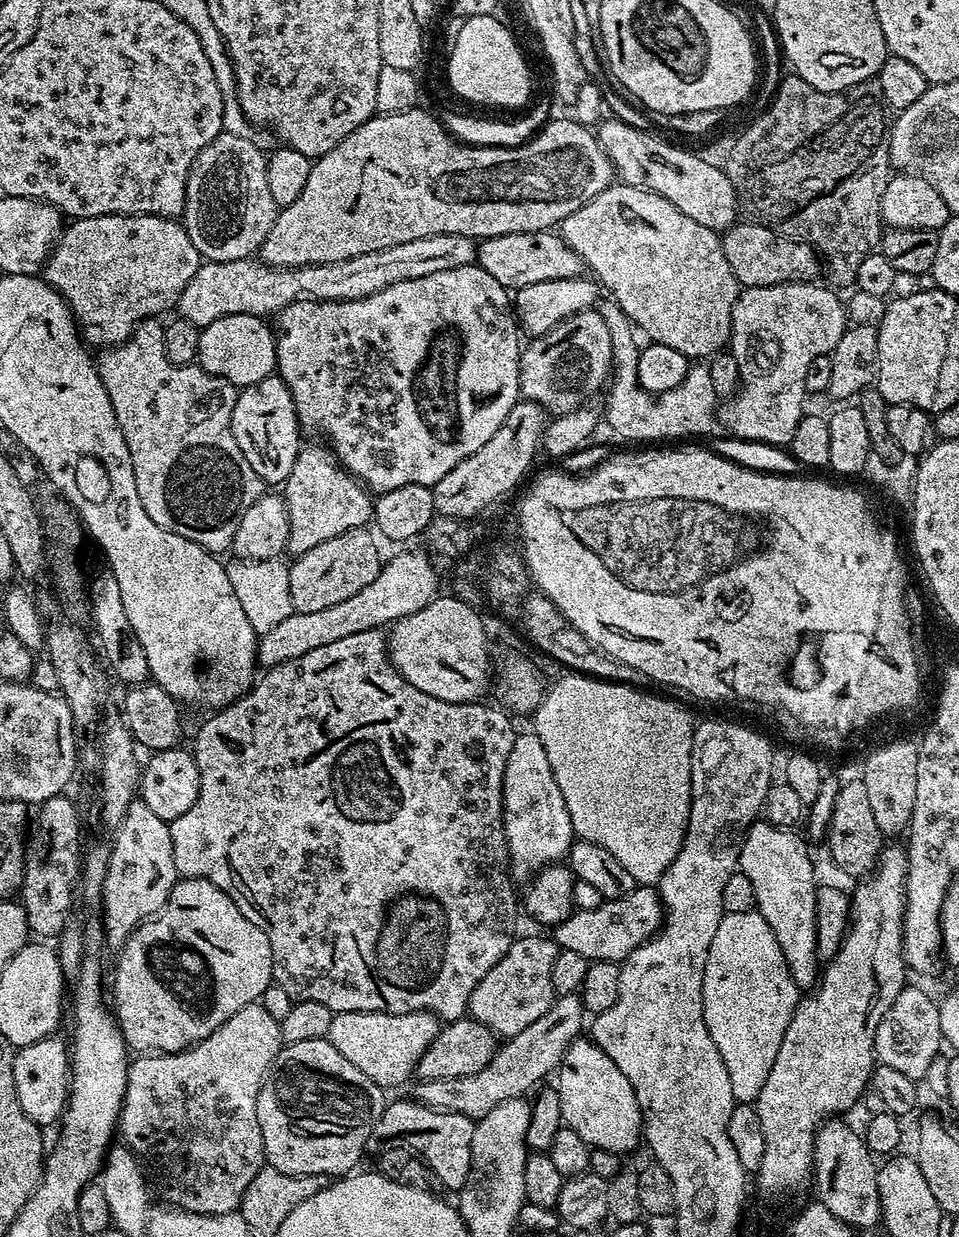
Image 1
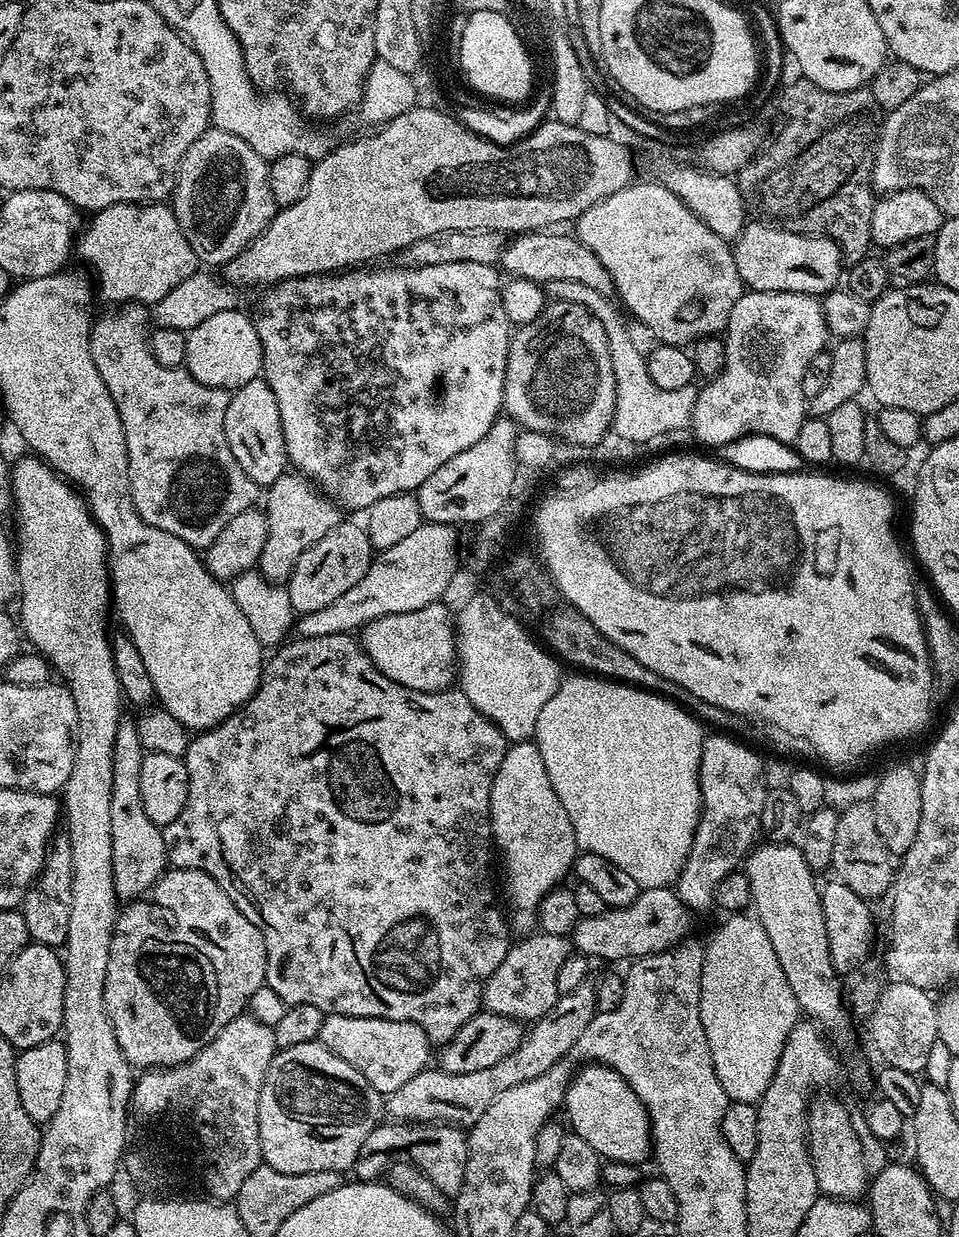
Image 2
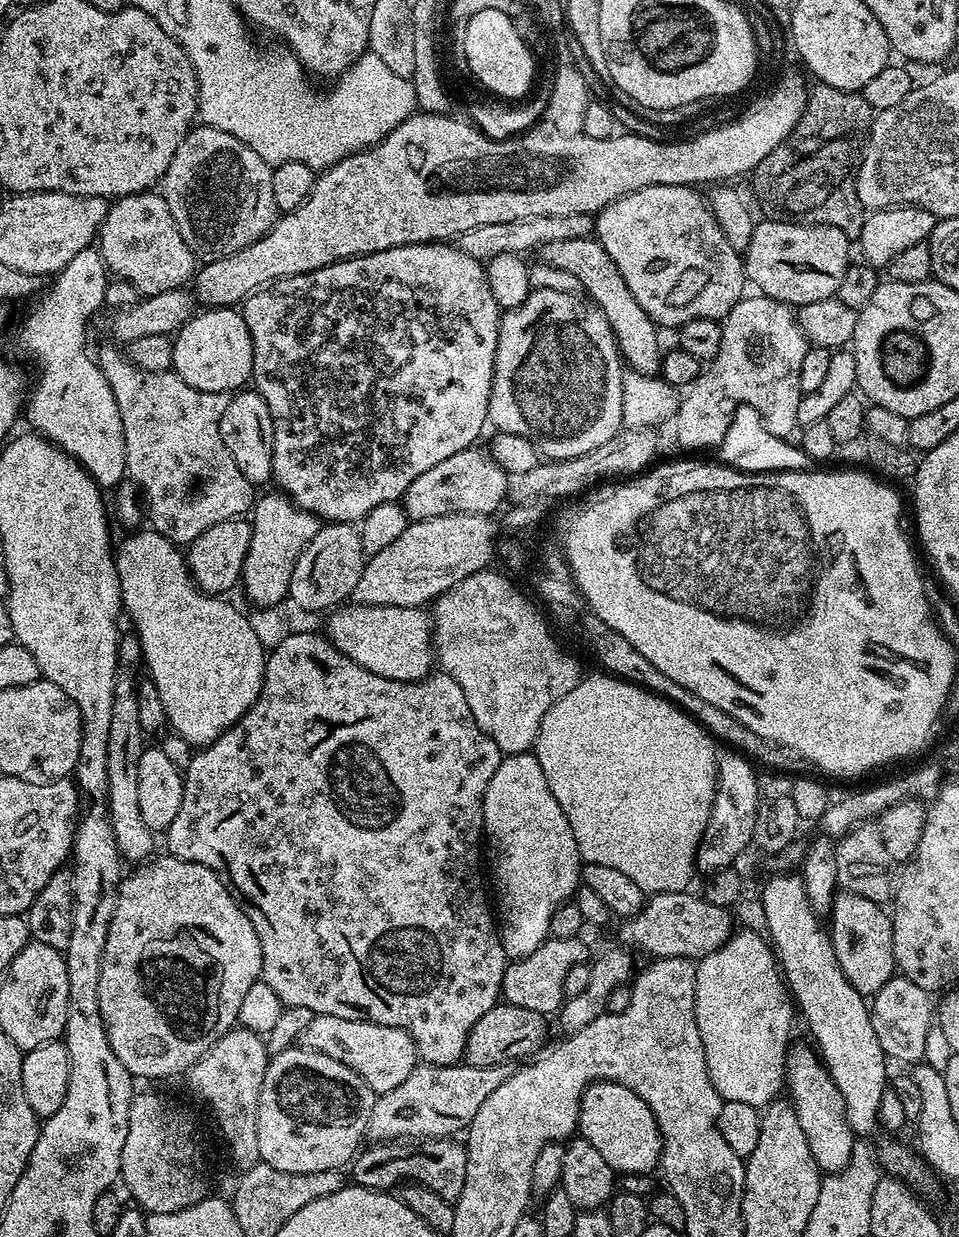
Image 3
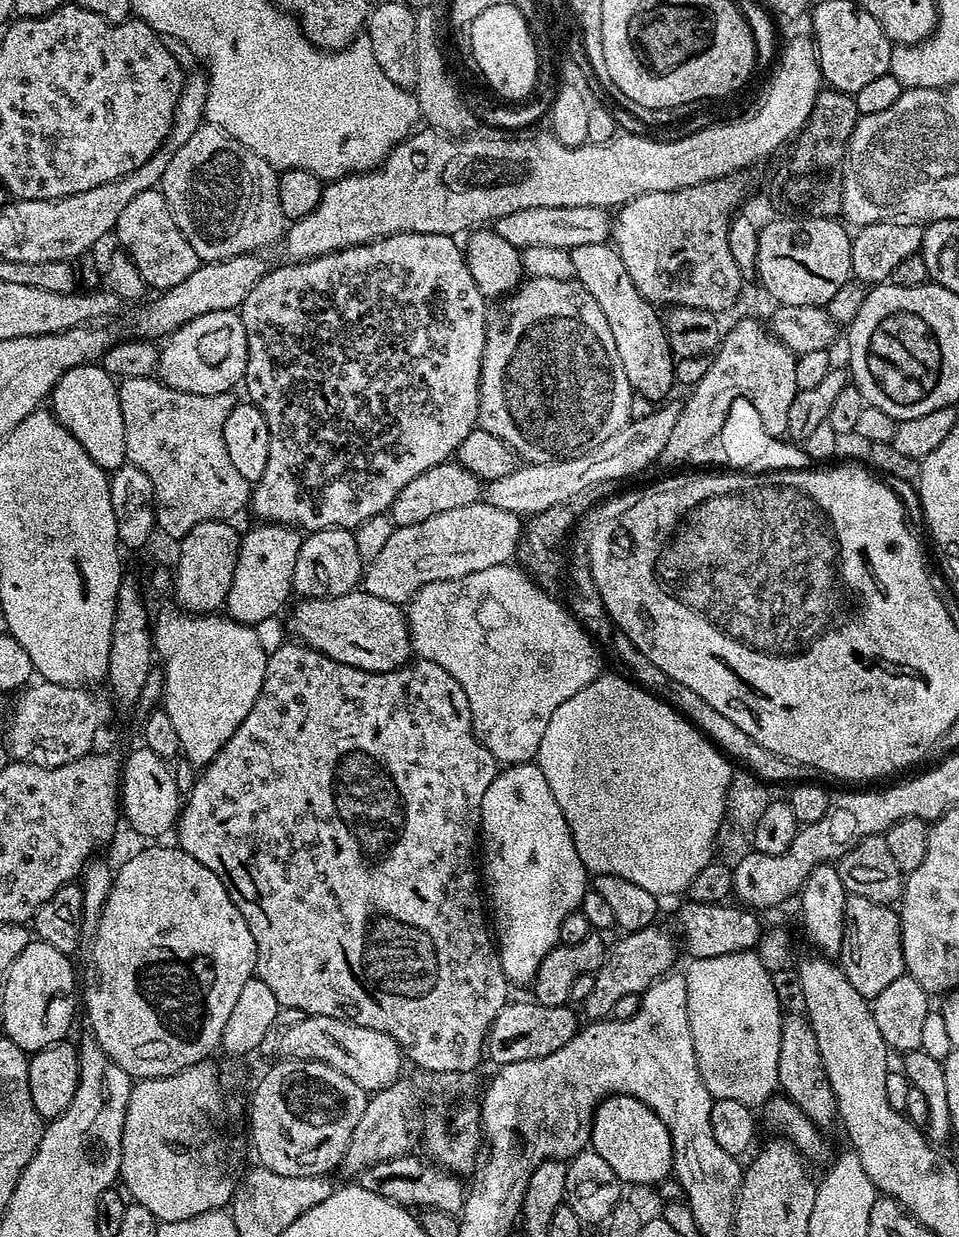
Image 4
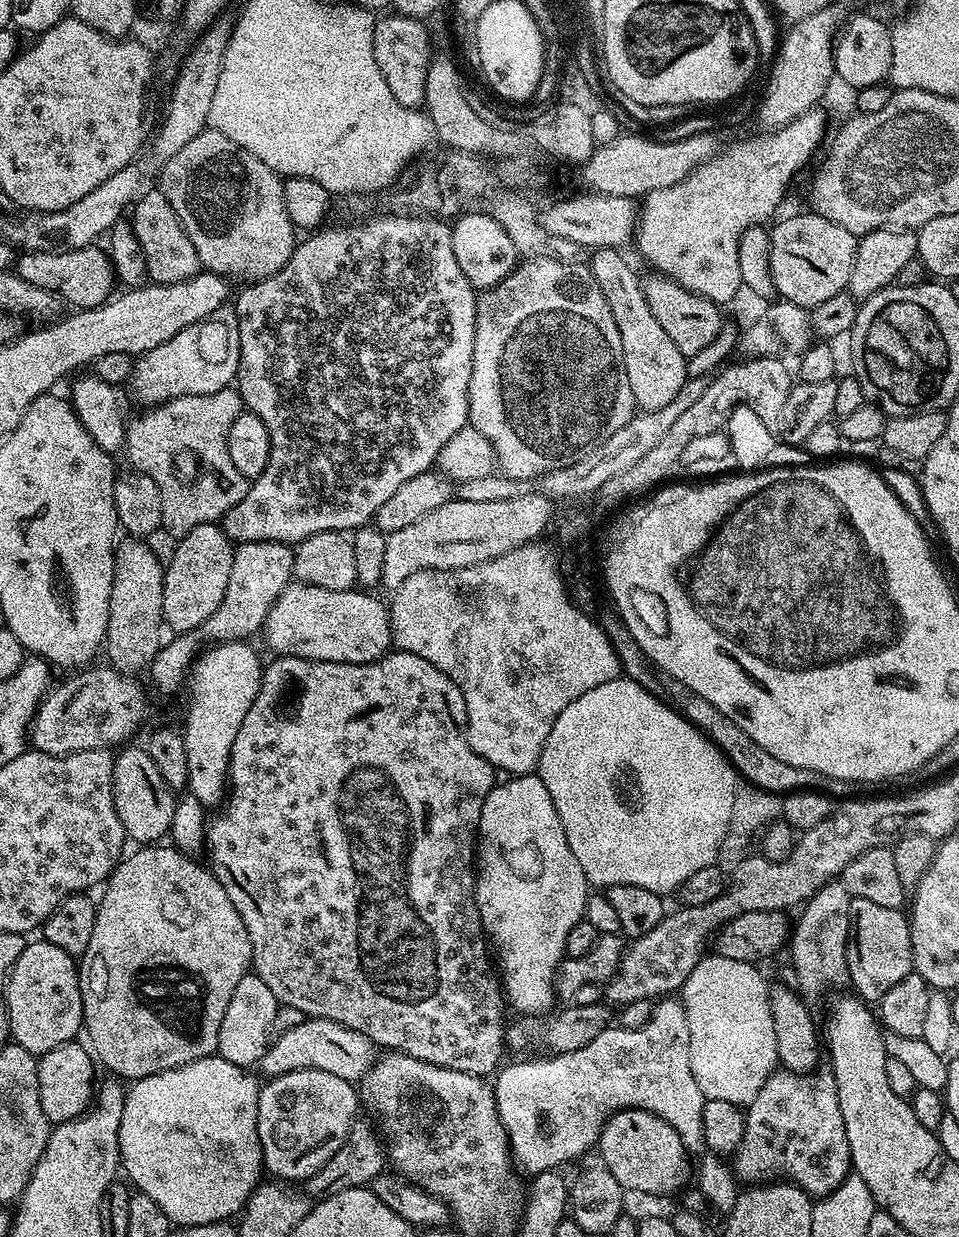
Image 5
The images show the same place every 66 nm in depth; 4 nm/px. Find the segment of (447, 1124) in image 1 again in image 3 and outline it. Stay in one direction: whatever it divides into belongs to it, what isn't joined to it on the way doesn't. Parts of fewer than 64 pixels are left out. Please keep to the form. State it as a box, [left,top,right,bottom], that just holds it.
[351,1138,468,1202]

